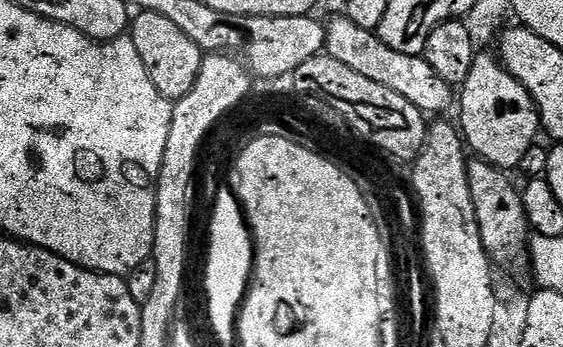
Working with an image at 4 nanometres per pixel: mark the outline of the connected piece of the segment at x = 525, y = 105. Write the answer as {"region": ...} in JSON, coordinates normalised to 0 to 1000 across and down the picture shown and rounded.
{"region":[[[874,150],[847,153],[835,219],[828,219],[822,248],[815,251],[813,317],[815,305],[813,372],[829,429],[837,441],[840,432],[847,458],[886,478],[897,496],[908,493],[908,478],[909,487],[922,481],[927,450],[934,450],[934,427],[948,418],[952,383],[963,375],[952,291]]]}

